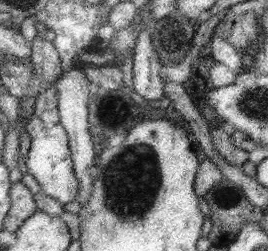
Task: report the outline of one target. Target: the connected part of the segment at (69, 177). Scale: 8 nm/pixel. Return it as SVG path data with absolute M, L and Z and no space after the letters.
M58 77L52 84L48 84L48 88L44 88L38 96L36 96L36 102L34 102L34 114L28 118L28 122L26 122L26 126L24 128L26 129L26 132L30 134L31 136L31 146L28 152L28 155L24 158L23 163L27 165L27 173L30 174L33 178L38 181L38 184L41 186L41 192L44 194L48 194L50 197L54 197L54 200L58 200L58 202L61 202L63 205L68 204L68 202L72 202L74 200L74 196L79 195L80 191L80 181L78 174L75 172L74 167L74 159L71 156L71 146L70 146L70 136L67 132L67 130L63 126L63 122L60 120L60 114L59 114L59 102L60 102L60 92L56 92L56 81L58 81Z

